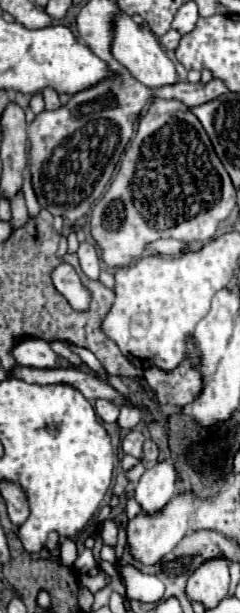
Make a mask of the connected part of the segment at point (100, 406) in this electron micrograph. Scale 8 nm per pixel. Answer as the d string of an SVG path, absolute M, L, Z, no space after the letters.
M97 399L95 401L95 413L105 421L105 423L115 423L119 417L119 407L111 401L105 399Z

